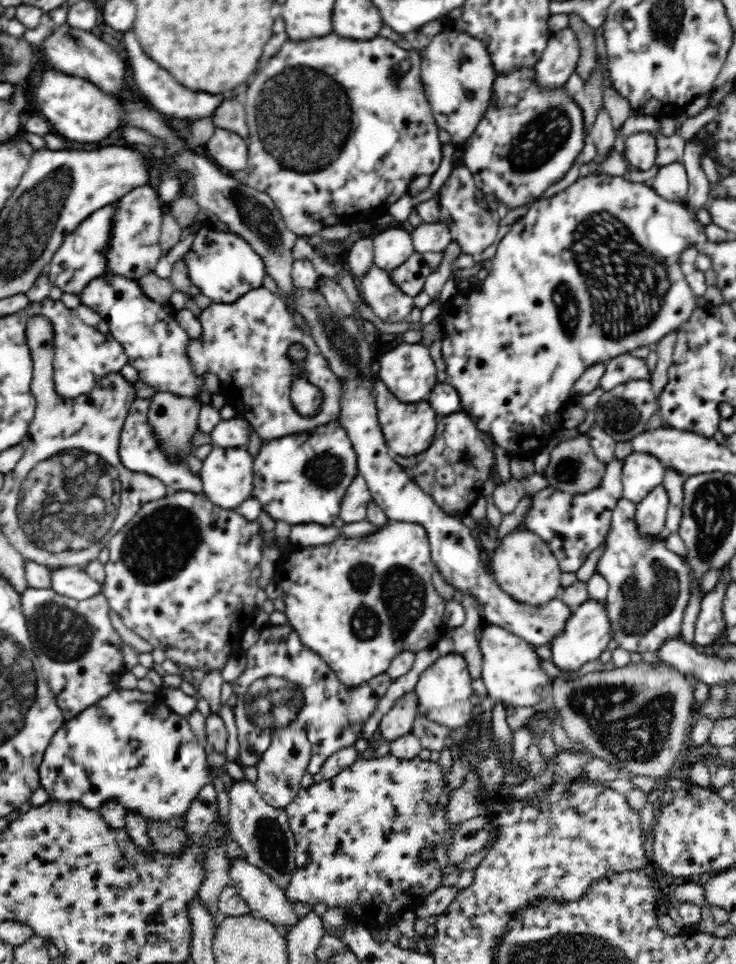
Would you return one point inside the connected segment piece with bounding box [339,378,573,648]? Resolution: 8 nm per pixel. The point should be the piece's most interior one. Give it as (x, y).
(457, 556)

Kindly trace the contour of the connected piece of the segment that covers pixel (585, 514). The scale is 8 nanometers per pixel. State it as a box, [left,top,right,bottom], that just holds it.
[523,456,623,572]

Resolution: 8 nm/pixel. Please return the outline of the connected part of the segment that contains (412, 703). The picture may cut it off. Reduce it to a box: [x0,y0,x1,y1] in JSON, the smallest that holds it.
[378,691,420,742]

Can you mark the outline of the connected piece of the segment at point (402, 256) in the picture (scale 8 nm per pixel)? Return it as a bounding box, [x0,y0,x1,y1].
[373,224,415,273]

